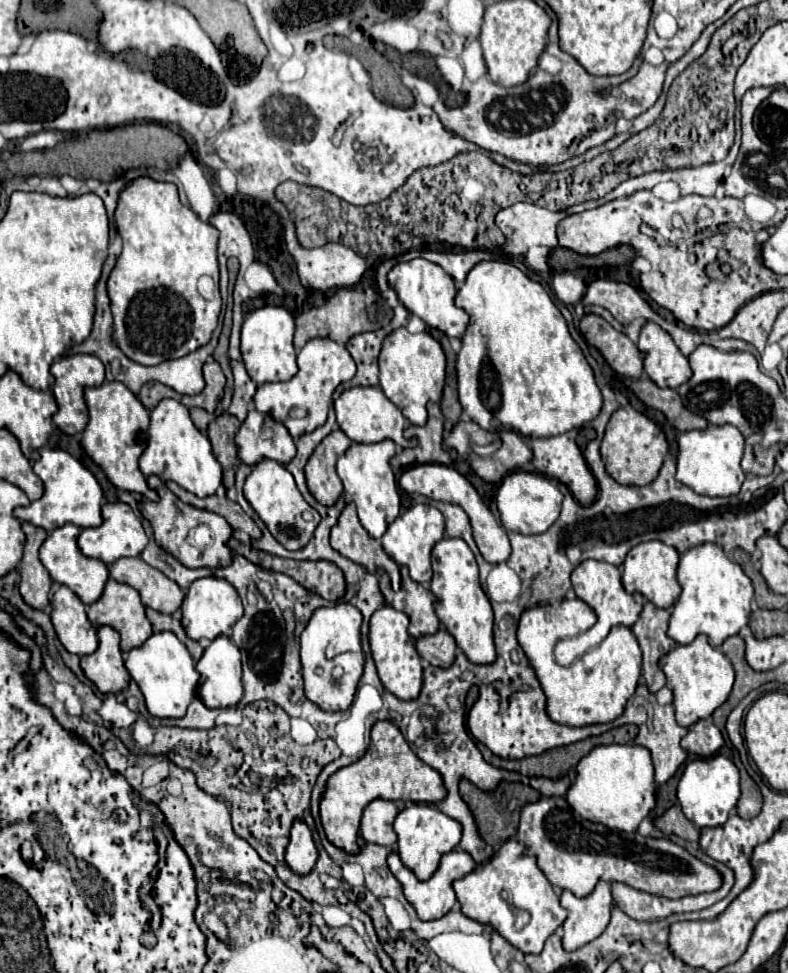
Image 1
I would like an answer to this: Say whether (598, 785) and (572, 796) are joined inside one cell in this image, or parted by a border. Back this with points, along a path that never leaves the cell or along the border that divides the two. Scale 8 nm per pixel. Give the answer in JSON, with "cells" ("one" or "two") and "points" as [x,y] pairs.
{"cells":"one","points":[[585,797]]}

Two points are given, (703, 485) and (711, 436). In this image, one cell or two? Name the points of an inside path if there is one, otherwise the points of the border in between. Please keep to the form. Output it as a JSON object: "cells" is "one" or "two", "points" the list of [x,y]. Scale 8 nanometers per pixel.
{"cells":"one","points":[[708,479]]}

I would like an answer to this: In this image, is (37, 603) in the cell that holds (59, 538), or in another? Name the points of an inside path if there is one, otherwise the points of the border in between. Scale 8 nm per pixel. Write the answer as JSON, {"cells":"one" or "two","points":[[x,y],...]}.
{"cells":"two","points":[[47,534],[46,540],[40,547],[39,558],[48,570],[55,585]]}

